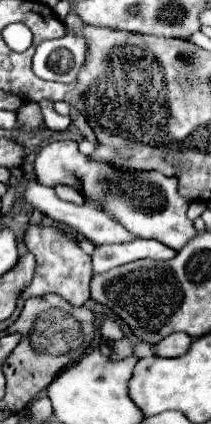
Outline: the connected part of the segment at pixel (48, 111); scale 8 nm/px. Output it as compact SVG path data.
M42 101L42 103L40 103L40 107L42 107L44 123L46 123L46 127L48 127L48 129L62 131L62 129L66 129L66 127L72 123L72 119L70 119L70 117L62 117L62 115L58 115L58 113L54 111L54 105L52 105L50 101Z

